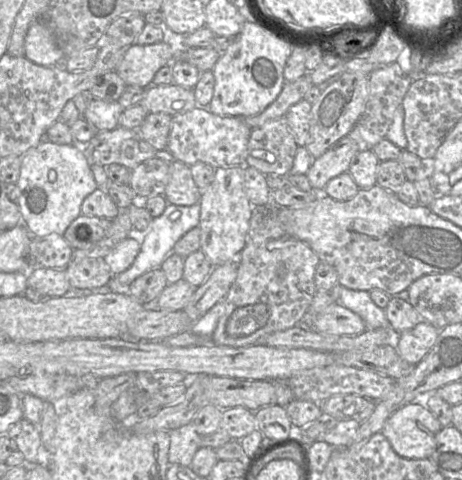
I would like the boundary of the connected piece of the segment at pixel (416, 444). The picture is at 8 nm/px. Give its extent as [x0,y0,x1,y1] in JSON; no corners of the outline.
[381,401,442,459]

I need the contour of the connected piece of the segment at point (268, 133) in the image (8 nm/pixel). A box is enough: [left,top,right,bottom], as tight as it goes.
[245,117,297,176]

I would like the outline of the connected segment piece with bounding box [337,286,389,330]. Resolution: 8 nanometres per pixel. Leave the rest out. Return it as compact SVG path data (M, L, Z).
M340 286L340 297L337 303L359 315L367 330L389 326L385 310L372 301L368 291L351 290Z

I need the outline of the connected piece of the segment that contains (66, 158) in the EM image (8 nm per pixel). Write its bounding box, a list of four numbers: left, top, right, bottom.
[15,139,98,238]

